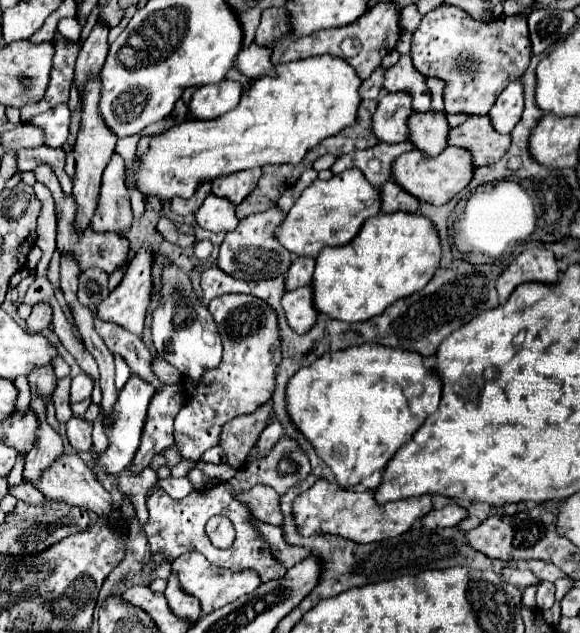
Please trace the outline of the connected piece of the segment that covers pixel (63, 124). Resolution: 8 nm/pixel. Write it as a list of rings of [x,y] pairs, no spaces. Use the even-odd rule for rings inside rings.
[[[59,103],[51,111],[35,115],[35,119],[31,119],[31,123],[35,123],[37,127],[43,127],[43,131],[47,135],[47,139],[45,139],[47,145],[63,147],[69,137],[71,111],[69,111],[67,103]]]

